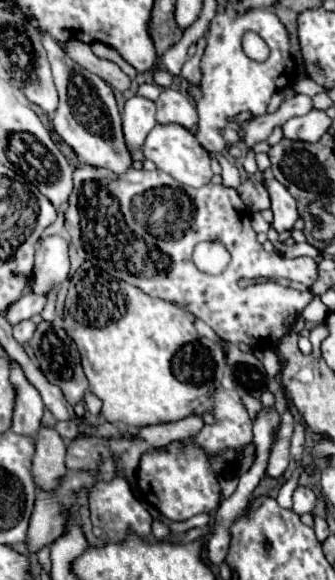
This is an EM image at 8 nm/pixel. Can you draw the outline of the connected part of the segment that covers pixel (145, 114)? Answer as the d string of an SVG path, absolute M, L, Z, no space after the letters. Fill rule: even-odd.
M139 95L131 97L123 109L123 135L129 151L141 149L149 131L157 125L155 103Z

